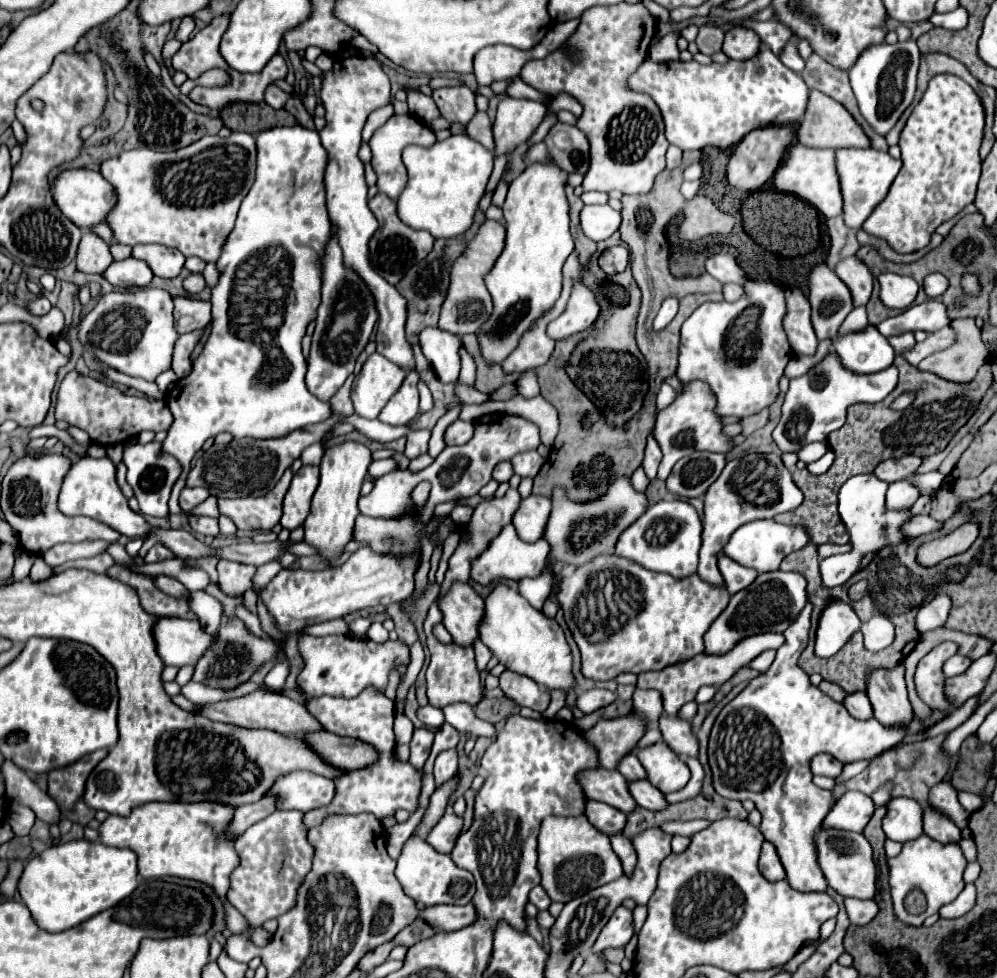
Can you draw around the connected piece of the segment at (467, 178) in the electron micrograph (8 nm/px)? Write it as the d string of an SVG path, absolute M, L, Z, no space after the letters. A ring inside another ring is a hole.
M452 134L444 142L436 142L430 148L408 146L402 158L408 168L408 184L398 198L400 220L414 230L428 230L434 238L452 238L464 234L472 226L478 202L486 192L486 184L492 174L492 152L466 134Z

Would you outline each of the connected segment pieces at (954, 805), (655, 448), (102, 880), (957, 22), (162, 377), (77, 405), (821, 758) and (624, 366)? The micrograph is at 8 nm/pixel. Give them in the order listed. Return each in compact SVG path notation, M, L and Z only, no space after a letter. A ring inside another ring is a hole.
M944 780L932 788L932 792L928 796L928 806L944 816L950 816L958 828L962 828L962 830L968 828L970 812L966 812L960 806L960 802L956 798L956 790L950 786L950 782Z
M650 432L650 434L648 434L648 440L646 440L644 462L642 462L642 468L644 468L644 472L648 474L648 478L650 478L650 480L656 476L656 470L658 470L660 460L662 460L660 446L656 444L656 438L654 438L654 436L652 436L652 432Z
M72 840L66 844L50 846L40 856L34 856L26 866L18 882L18 892L36 918L38 926L48 932L64 932L92 918L94 914L116 906L120 900L130 896L138 886L138 856L128 848L114 848L90 840Z
M958 6L958 8L952 10L950 14L934 14L934 16L930 18L930 22L932 22L934 26L946 28L946 30L960 30L960 28L964 28L966 22L968 22L968 12L966 12L962 6Z
M169 369L163 373L161 373L155 380L159 390L163 394L167 394L168 387L171 383L174 383L178 380L176 374L174 374L172 369Z
M76 370L68 372L58 388L56 420L64 420L70 426L84 430L94 442L102 446L120 444L136 438L142 430L168 430L172 424L172 414L164 400L148 400L138 396L128 396L114 386L98 382L90 376L80 376Z
M818 754L810 762L810 770L812 770L812 774L836 778L842 772L842 762L836 762L830 754Z
M618 231L612 235L612 238L598 244L598 252L592 256L590 270L584 270L586 282L596 292L604 316L600 316L592 334L574 348L572 356L566 364L566 372L568 372L570 380L596 404L596 408L600 408L600 414L604 416L606 424L612 428L624 426L642 408L644 396L648 394L648 388L650 388L648 386L650 384L648 382L650 380L648 364L636 344L636 338L634 338L636 336L636 316L638 316L641 304L640 288L636 286L630 268L626 268L622 274L608 276L600 270L600 266L596 262L600 256L600 250L606 250L616 244L622 244ZM618 284L624 284L624 288ZM626 292L628 292L628 296L626 296ZM612 296L626 296L626 304L616 304L612 300Z

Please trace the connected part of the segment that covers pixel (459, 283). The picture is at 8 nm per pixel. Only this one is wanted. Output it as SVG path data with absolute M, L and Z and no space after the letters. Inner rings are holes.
M486 220L476 238L468 244L464 254L454 262L452 266L452 282L448 288L448 296L442 304L440 312L440 328L446 332L452 332L456 336L462 334L474 334L480 330L480 326L486 322L486 318L492 314L492 300L484 284L484 276L494 268L498 256L504 250L504 240L506 240L506 228L502 222L496 220Z

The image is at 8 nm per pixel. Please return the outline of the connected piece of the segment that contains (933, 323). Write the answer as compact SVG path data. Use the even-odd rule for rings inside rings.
M928 300L924 303L910 306L908 310L904 310L902 314L884 320L882 324L878 324L878 330L882 332L882 336L890 338L890 336L900 336L906 332L916 332L916 330L924 330L924 332L936 332L944 326L950 324L946 306L938 300Z

